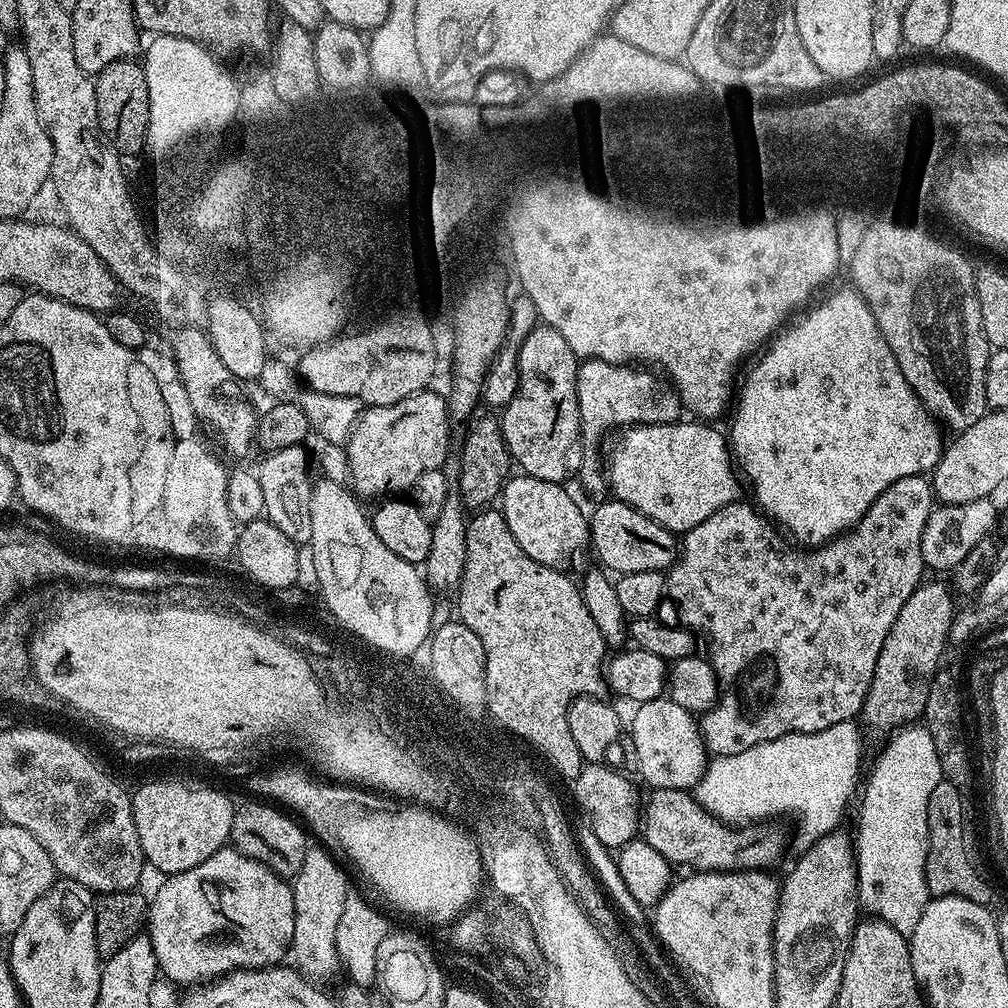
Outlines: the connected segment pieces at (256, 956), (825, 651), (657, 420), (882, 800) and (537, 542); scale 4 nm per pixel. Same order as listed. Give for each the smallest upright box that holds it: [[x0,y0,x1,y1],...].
[[146,846,294,986],[666,475,934,757],[576,360,682,441],[854,726,942,937],[498,475,590,568]]

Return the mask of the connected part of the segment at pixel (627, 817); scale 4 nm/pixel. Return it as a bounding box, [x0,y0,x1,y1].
[576,762,642,850]

